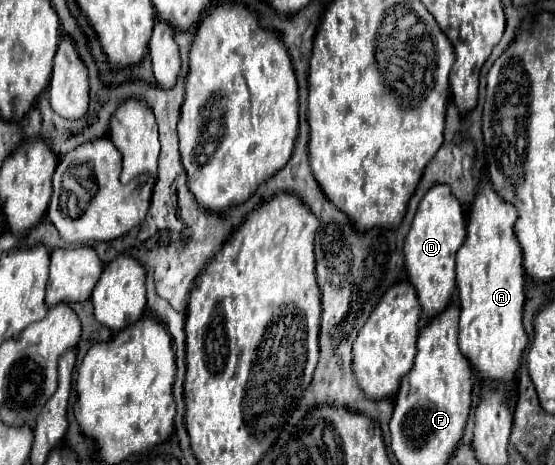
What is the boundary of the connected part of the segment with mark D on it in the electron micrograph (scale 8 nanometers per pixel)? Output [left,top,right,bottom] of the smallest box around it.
[404,183,466,317]

